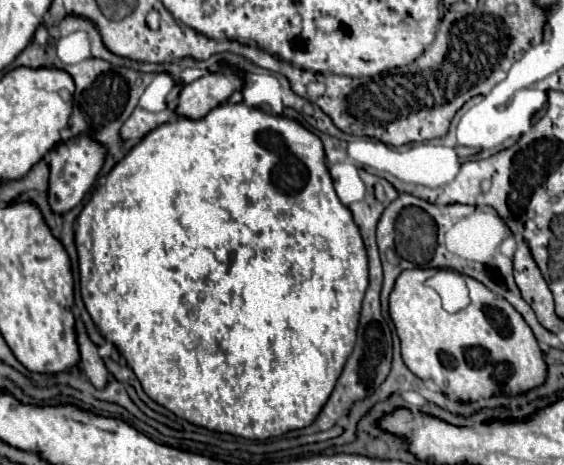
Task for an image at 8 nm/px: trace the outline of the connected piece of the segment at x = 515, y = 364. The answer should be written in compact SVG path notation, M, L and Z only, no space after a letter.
M432 269L402 271L390 293L390 317L396 325L402 343L402 359L416 377L434 381L448 399L458 399L462 403L474 399L488 399L492 395L504 395L504 393L508 397L522 395L546 381L548 365L544 361L544 353L538 347L532 329L526 325L522 315L508 301L496 299L494 293L486 289L480 281L464 277L470 289L472 303L468 305L468 309L452 315L442 309L440 295L430 285L426 285L426 279L432 275L434 275Z

